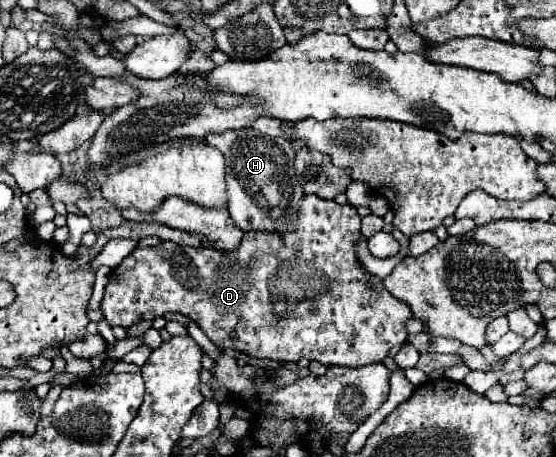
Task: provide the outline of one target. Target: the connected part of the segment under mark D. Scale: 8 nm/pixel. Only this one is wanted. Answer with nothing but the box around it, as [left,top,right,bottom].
[103,195,411,367]

